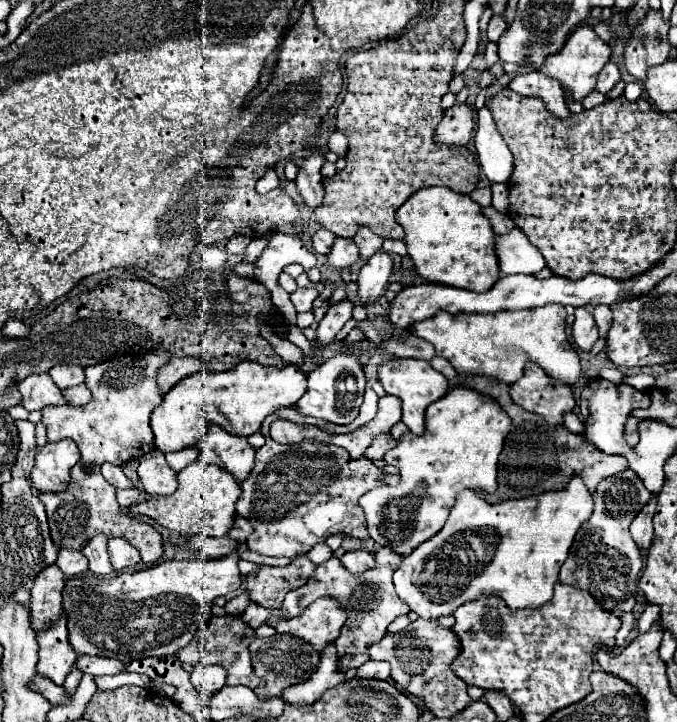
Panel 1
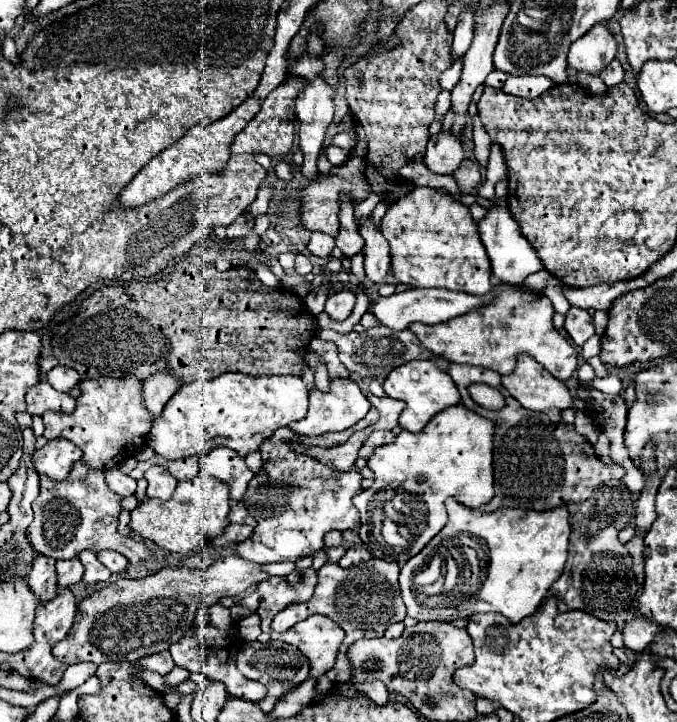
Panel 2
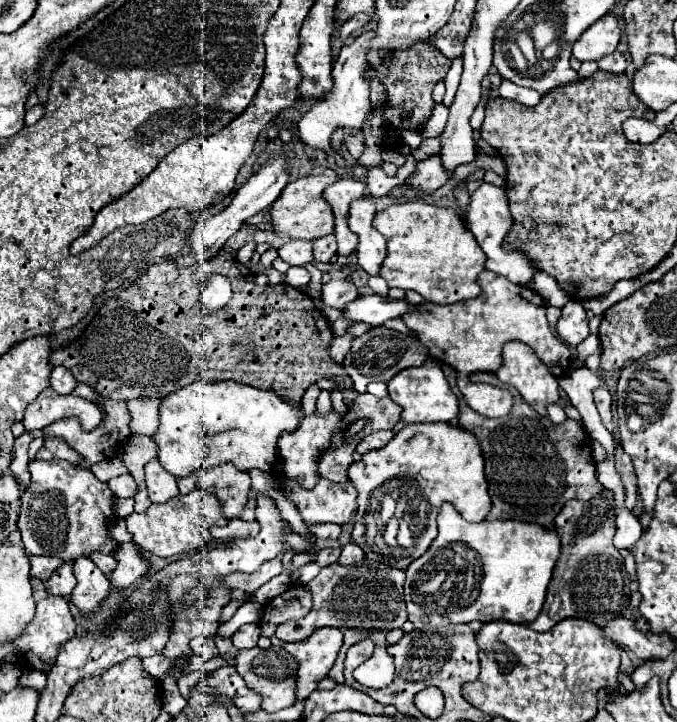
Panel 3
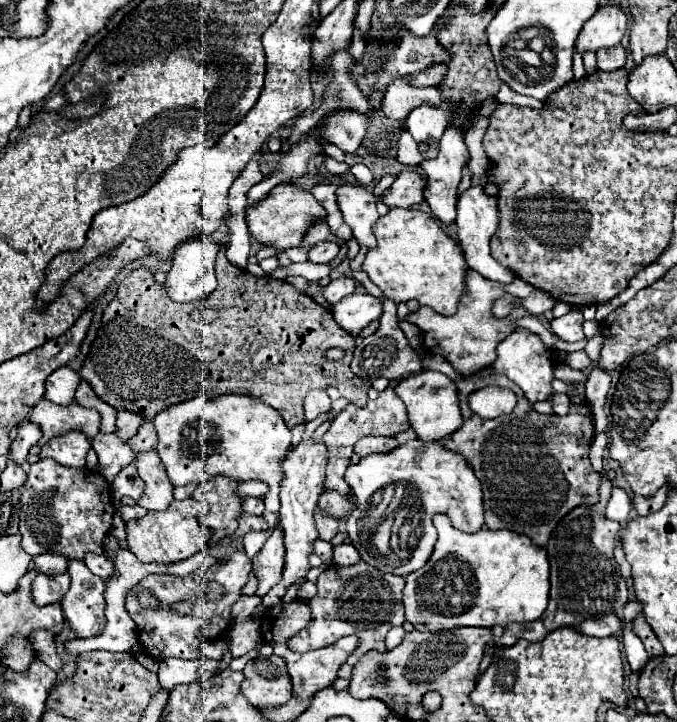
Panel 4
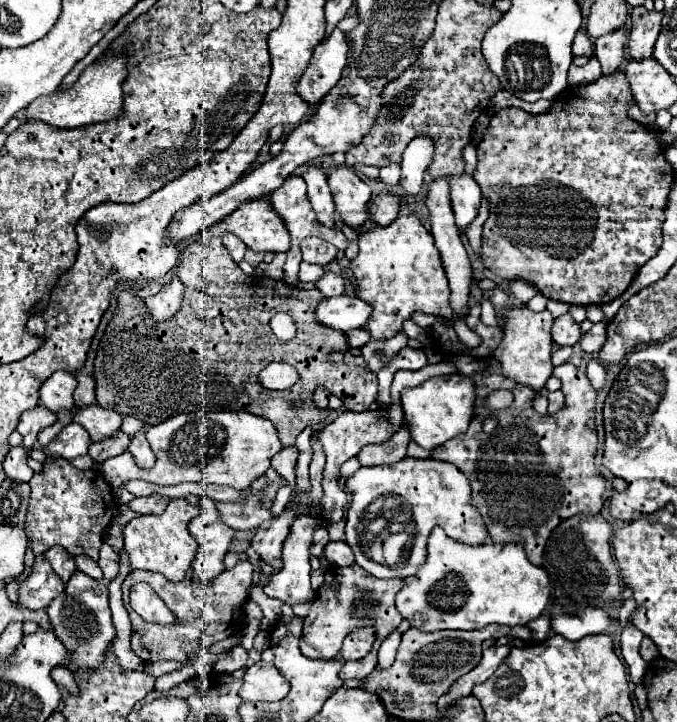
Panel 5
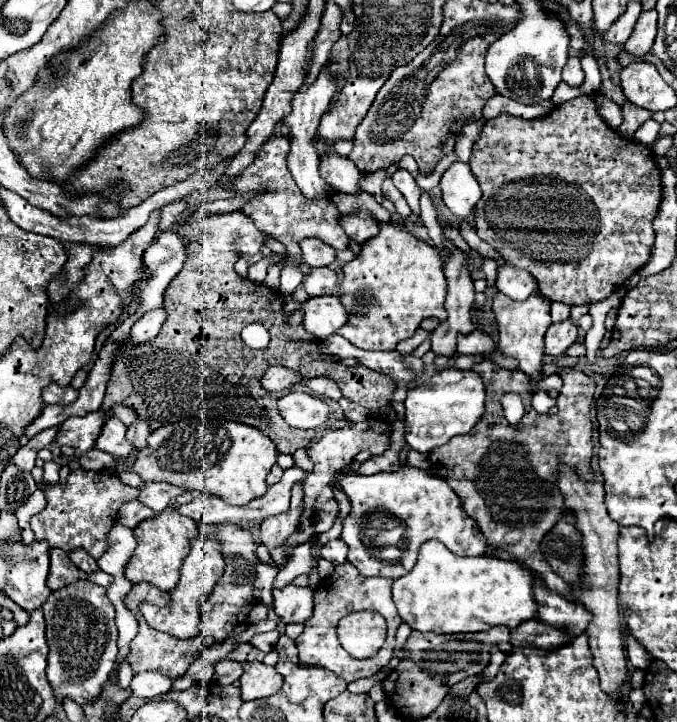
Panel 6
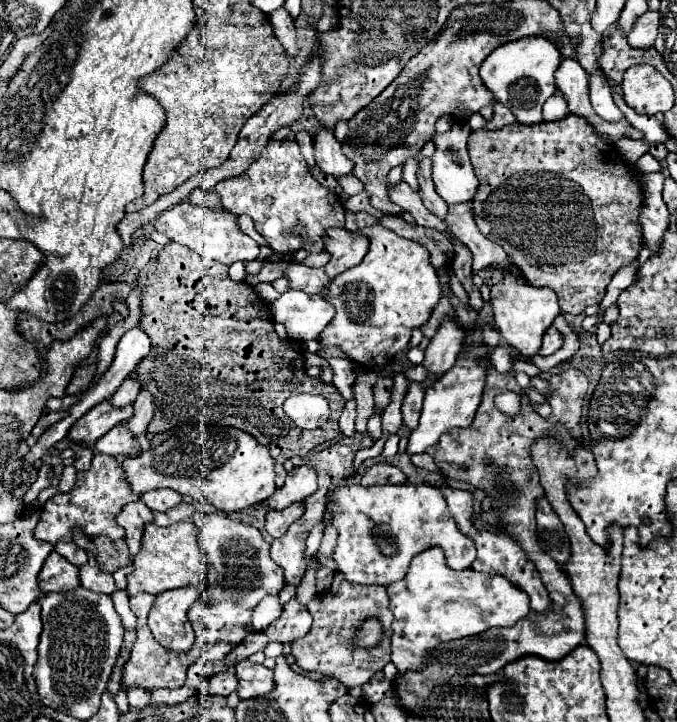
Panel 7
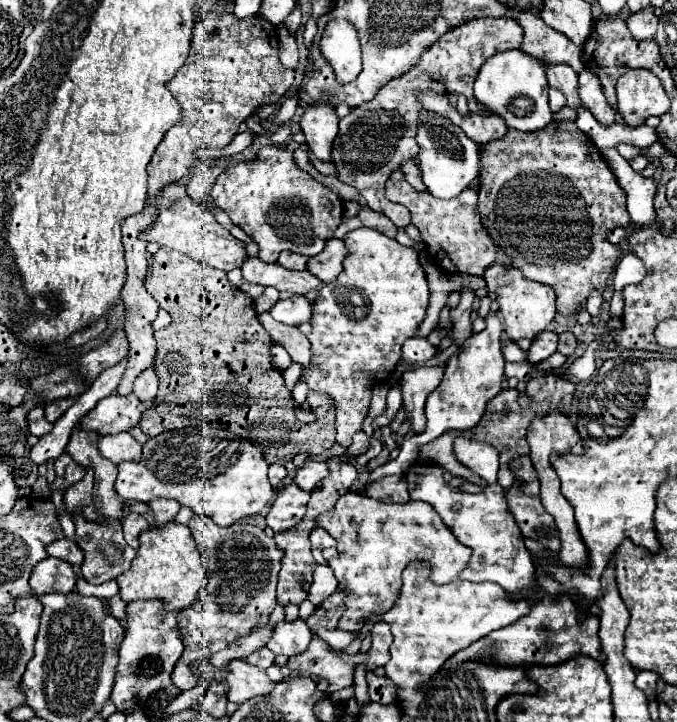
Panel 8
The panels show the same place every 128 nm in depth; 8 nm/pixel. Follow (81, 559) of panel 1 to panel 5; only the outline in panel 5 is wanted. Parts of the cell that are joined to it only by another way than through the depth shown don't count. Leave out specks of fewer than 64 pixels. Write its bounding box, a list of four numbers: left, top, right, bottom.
[18,556,64,610]

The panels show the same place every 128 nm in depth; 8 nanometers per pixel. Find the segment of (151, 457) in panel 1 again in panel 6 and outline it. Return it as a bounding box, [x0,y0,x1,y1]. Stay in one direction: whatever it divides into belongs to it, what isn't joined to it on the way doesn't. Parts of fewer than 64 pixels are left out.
[118,418,156,530]

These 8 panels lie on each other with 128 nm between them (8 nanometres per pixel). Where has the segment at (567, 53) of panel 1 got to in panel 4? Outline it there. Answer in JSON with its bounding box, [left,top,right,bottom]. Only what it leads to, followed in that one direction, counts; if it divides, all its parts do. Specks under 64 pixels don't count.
[576,2,628,54]

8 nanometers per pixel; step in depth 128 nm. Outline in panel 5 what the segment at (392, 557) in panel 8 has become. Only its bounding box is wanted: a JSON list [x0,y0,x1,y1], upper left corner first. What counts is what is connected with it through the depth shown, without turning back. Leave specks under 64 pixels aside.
[346,458,486,578]

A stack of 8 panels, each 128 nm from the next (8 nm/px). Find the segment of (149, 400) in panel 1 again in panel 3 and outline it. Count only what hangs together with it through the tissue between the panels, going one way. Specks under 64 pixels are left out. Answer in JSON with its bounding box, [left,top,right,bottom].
[44,398,130,468]

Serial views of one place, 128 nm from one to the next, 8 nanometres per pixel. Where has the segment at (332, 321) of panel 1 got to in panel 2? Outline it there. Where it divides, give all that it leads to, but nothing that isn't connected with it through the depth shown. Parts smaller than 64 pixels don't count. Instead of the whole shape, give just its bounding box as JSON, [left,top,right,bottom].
[324,288,354,322]

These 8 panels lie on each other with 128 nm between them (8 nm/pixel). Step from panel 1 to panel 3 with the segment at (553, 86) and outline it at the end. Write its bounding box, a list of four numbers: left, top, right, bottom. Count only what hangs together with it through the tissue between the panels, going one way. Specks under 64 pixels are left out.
[498,80,540,106]

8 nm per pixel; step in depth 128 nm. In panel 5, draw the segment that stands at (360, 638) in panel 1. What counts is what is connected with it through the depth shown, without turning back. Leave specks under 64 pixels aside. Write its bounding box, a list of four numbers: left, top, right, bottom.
[300,564,402,680]

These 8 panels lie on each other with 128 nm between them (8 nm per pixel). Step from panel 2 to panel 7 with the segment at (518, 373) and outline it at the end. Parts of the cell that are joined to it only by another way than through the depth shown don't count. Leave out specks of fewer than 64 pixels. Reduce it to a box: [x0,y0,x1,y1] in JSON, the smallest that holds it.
[490,272,560,356]

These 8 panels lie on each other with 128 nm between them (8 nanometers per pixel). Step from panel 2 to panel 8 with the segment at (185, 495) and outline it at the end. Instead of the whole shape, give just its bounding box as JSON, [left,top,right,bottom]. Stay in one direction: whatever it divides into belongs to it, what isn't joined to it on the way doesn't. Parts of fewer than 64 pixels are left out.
[116,522,208,612]

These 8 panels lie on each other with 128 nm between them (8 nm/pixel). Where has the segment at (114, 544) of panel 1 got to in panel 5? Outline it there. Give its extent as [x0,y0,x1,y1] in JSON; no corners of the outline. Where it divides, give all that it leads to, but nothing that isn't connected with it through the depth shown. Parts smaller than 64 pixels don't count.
[74,556,102,580]

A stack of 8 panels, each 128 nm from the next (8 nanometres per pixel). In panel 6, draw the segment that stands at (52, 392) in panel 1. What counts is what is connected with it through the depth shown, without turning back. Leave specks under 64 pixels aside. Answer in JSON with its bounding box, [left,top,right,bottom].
[96,416,134,456]

